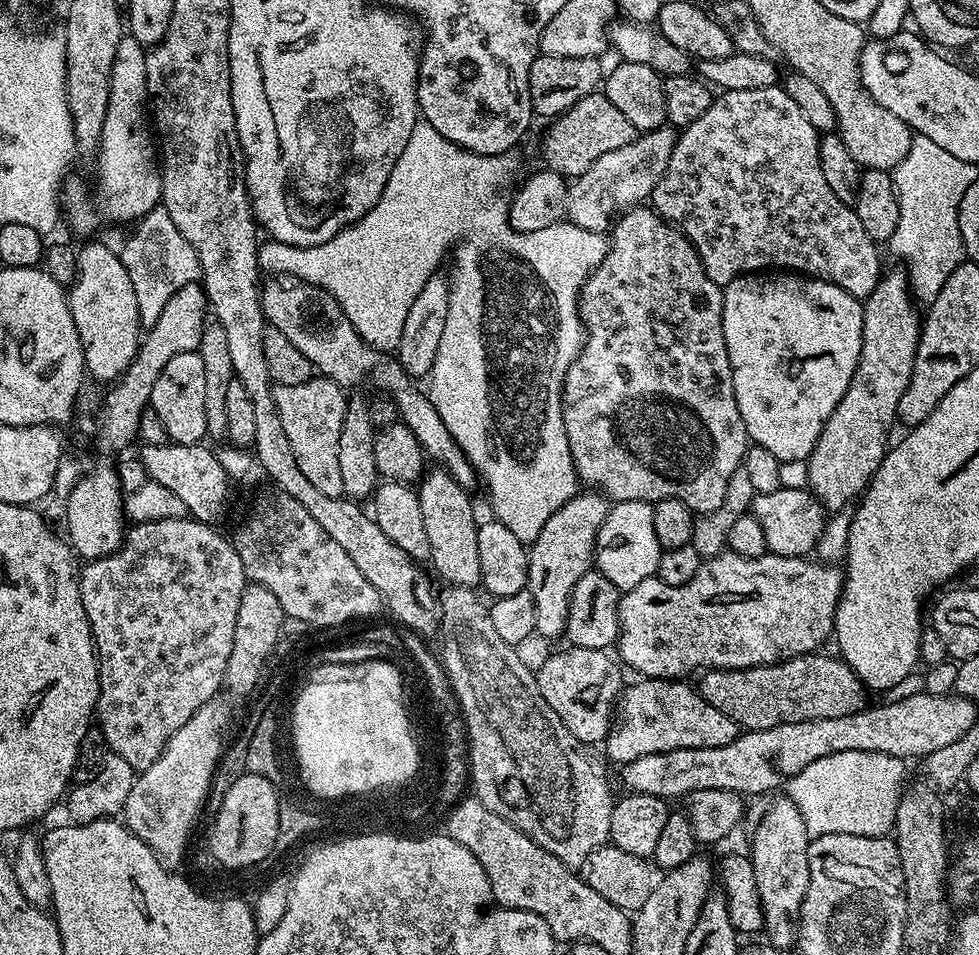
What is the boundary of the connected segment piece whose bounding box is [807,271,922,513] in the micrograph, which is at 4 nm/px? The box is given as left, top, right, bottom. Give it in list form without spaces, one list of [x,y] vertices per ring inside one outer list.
[[[885,271],[876,289],[869,294],[867,300],[863,301],[863,306],[862,350],[858,366],[854,370],[854,378],[846,394],[842,394],[842,402],[834,406],[834,414],[830,414],[830,418],[822,426],[822,434],[818,434],[818,442],[807,459],[807,487],[829,513],[847,509],[853,501],[864,495],[865,488],[872,481],[872,475],[876,473],[882,458],[888,453],[890,447],[888,431],[891,430],[892,423],[894,425],[897,423],[896,411],[902,394],[906,394],[906,386],[912,377],[916,351],[920,345],[922,316],[921,313],[916,313],[917,305],[914,303],[910,281],[903,271]]]

